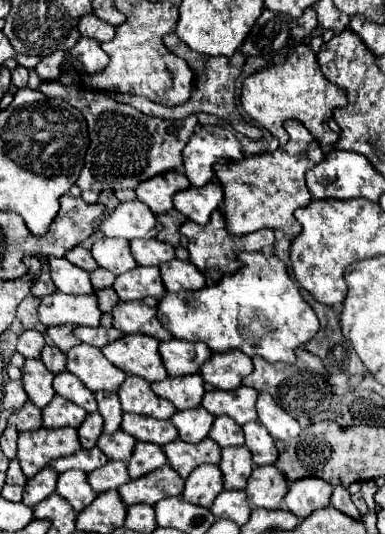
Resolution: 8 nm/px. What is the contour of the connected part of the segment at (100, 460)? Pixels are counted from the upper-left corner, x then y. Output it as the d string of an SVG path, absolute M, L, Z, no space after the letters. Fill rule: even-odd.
M92 448L92 450L78 450L76 454L66 456L66 458L56 458L50 462L50 466L60 474L66 470L74 470L74 468L90 474L92 470L102 468L106 462L108 458L100 452L100 448Z

